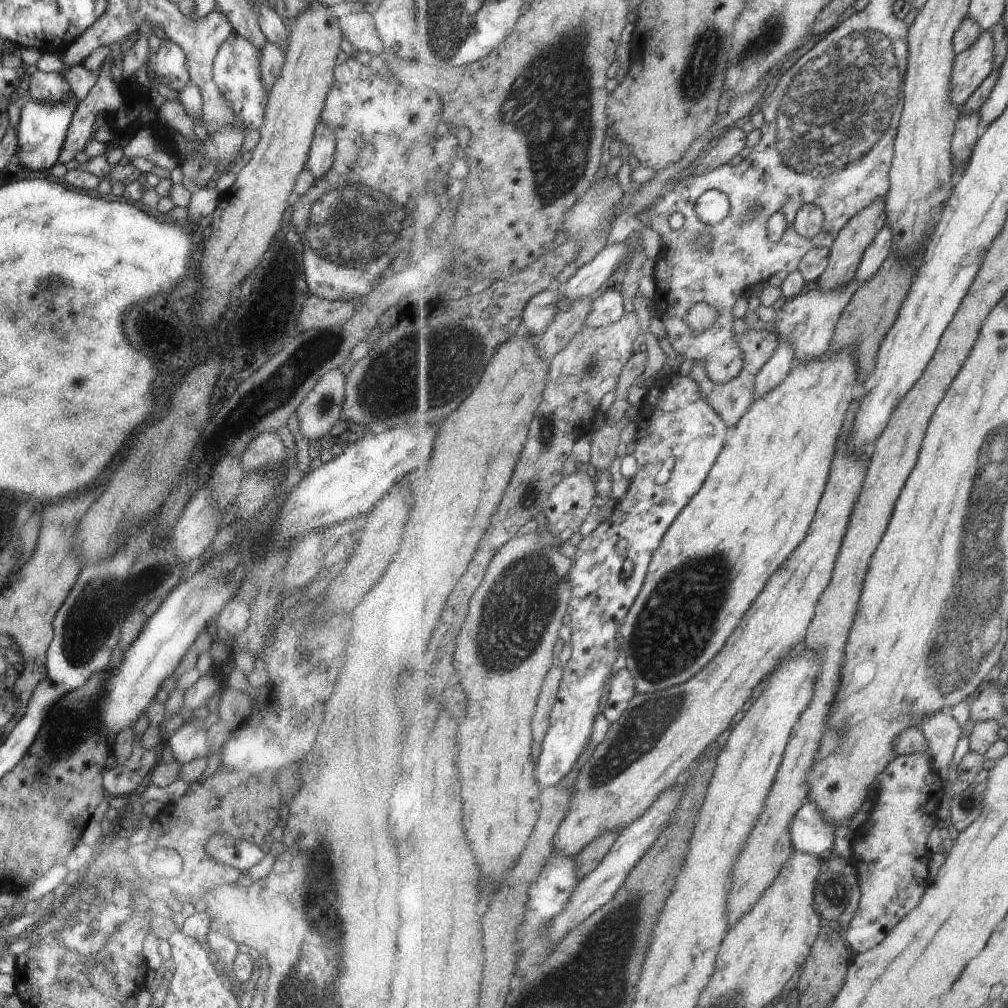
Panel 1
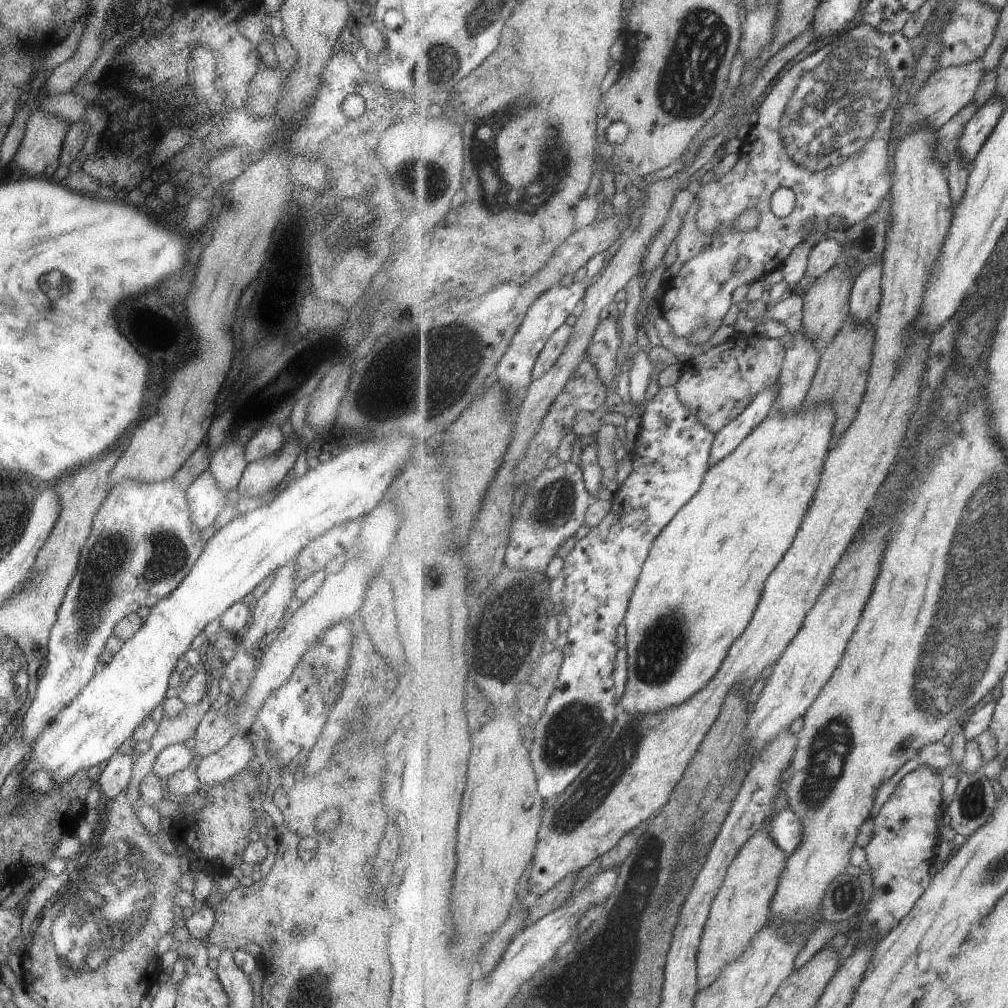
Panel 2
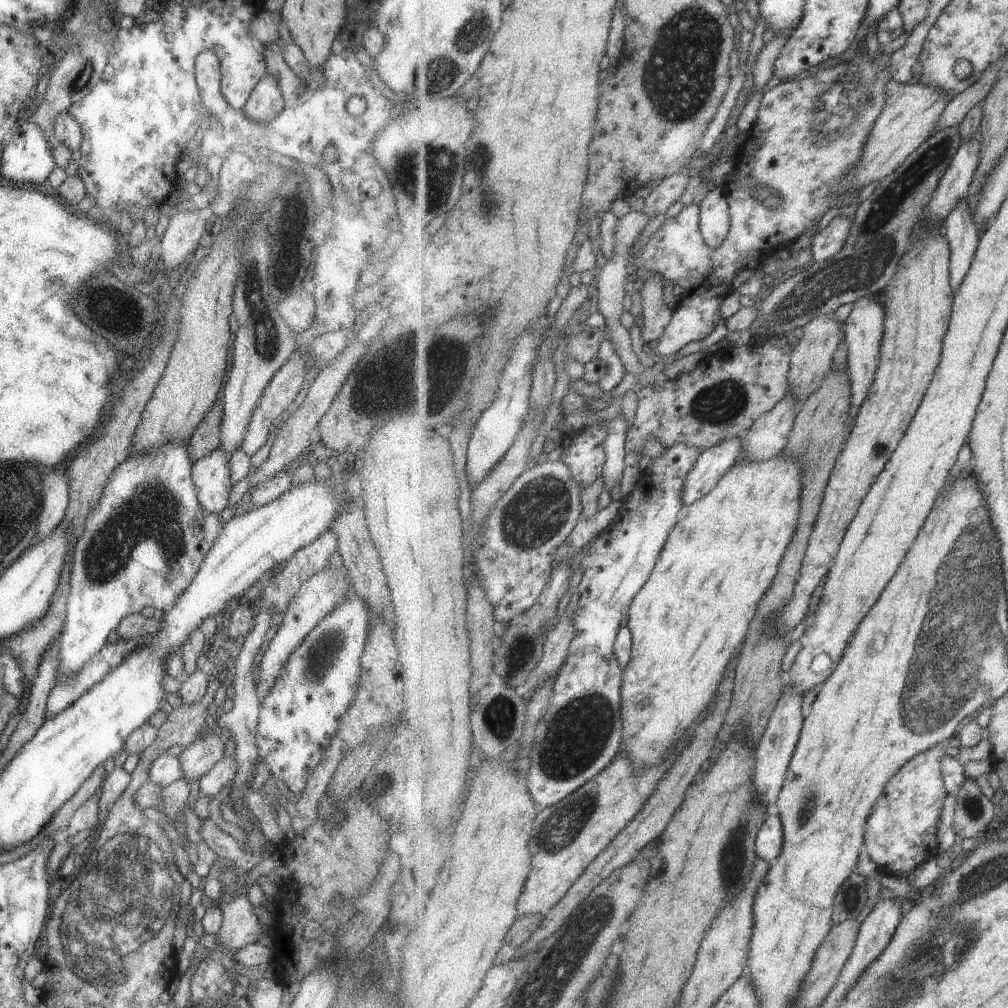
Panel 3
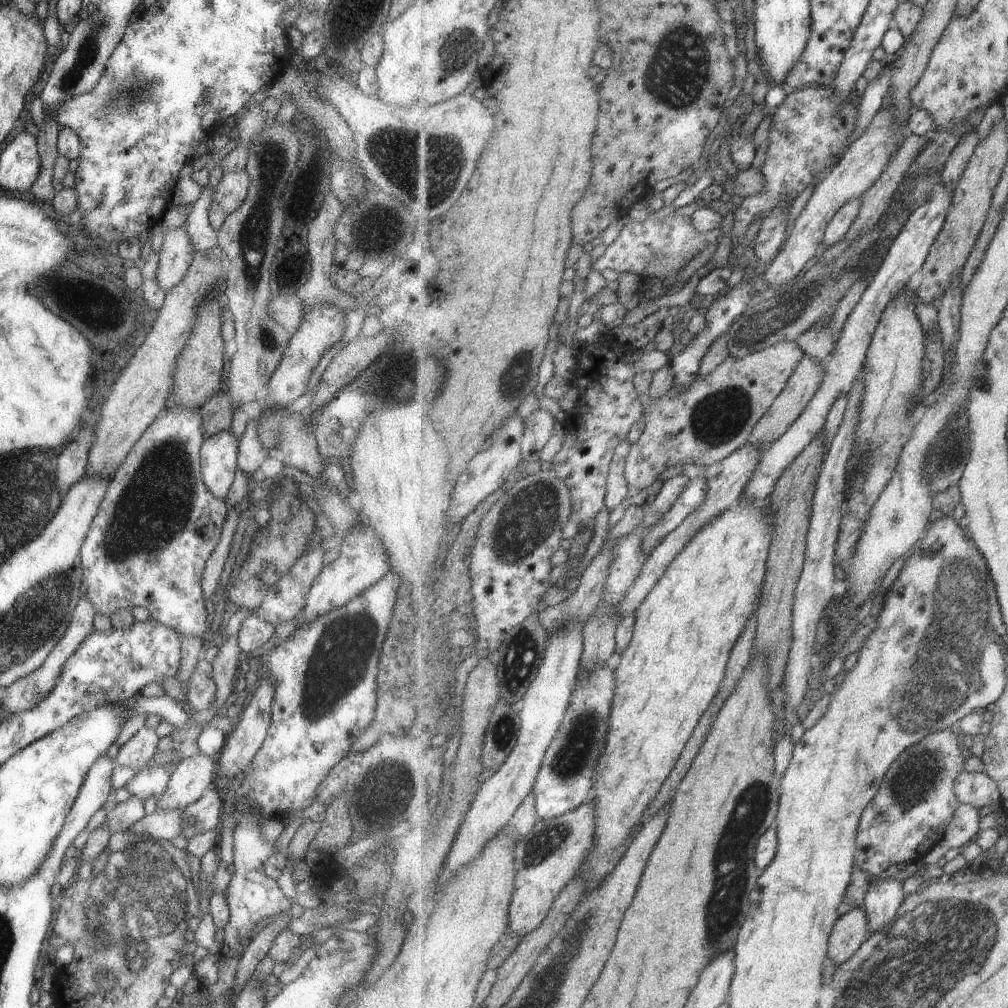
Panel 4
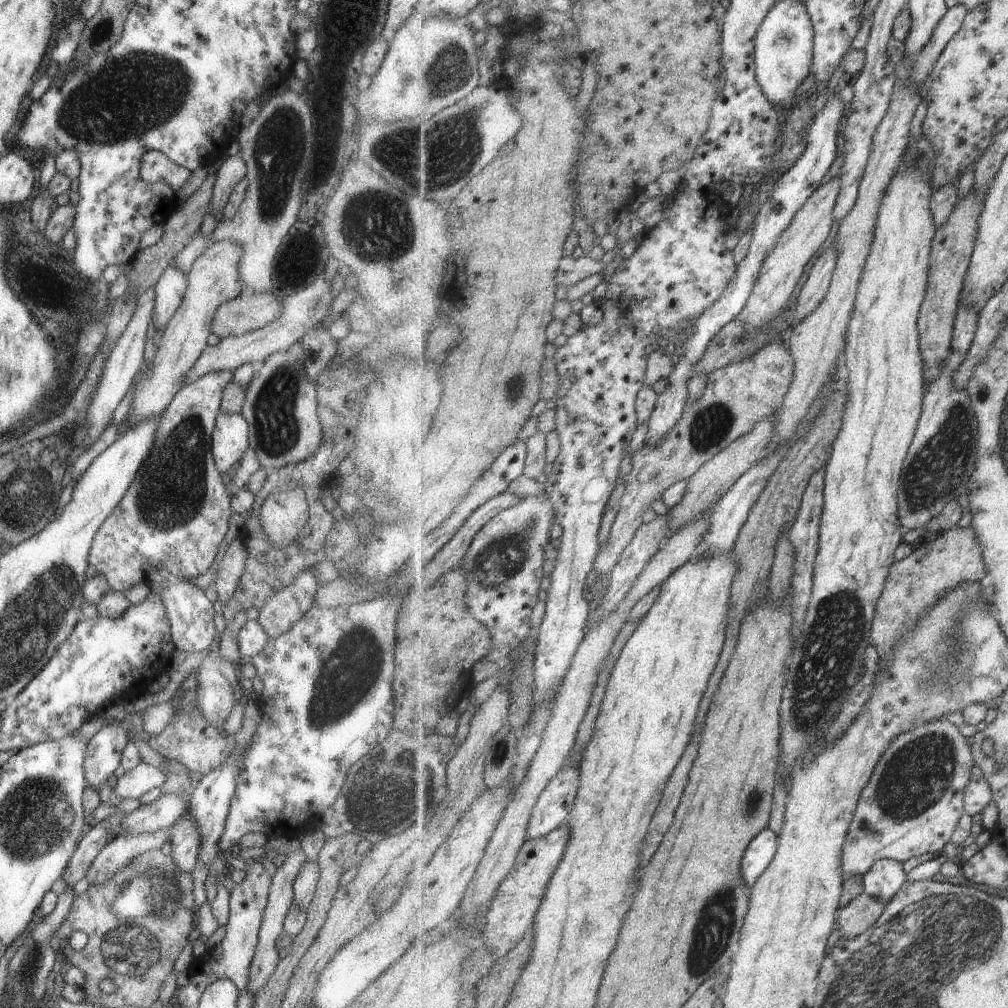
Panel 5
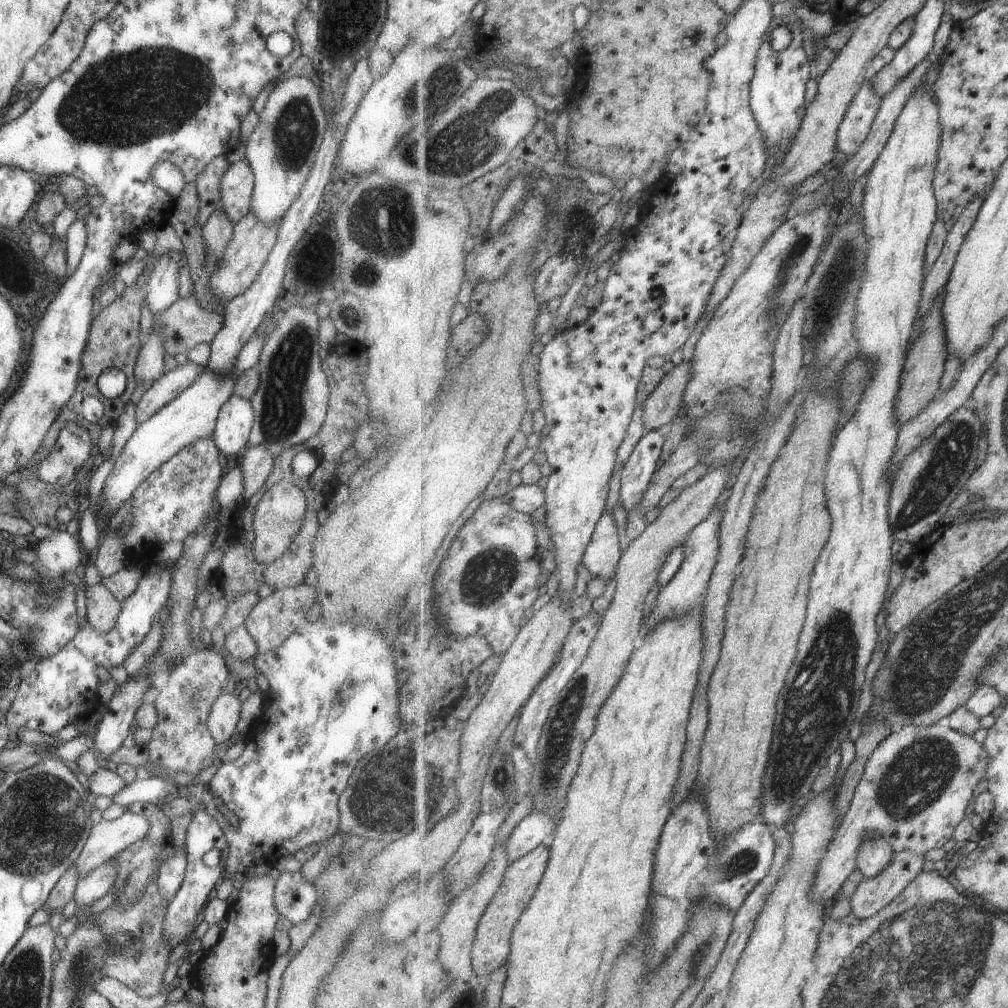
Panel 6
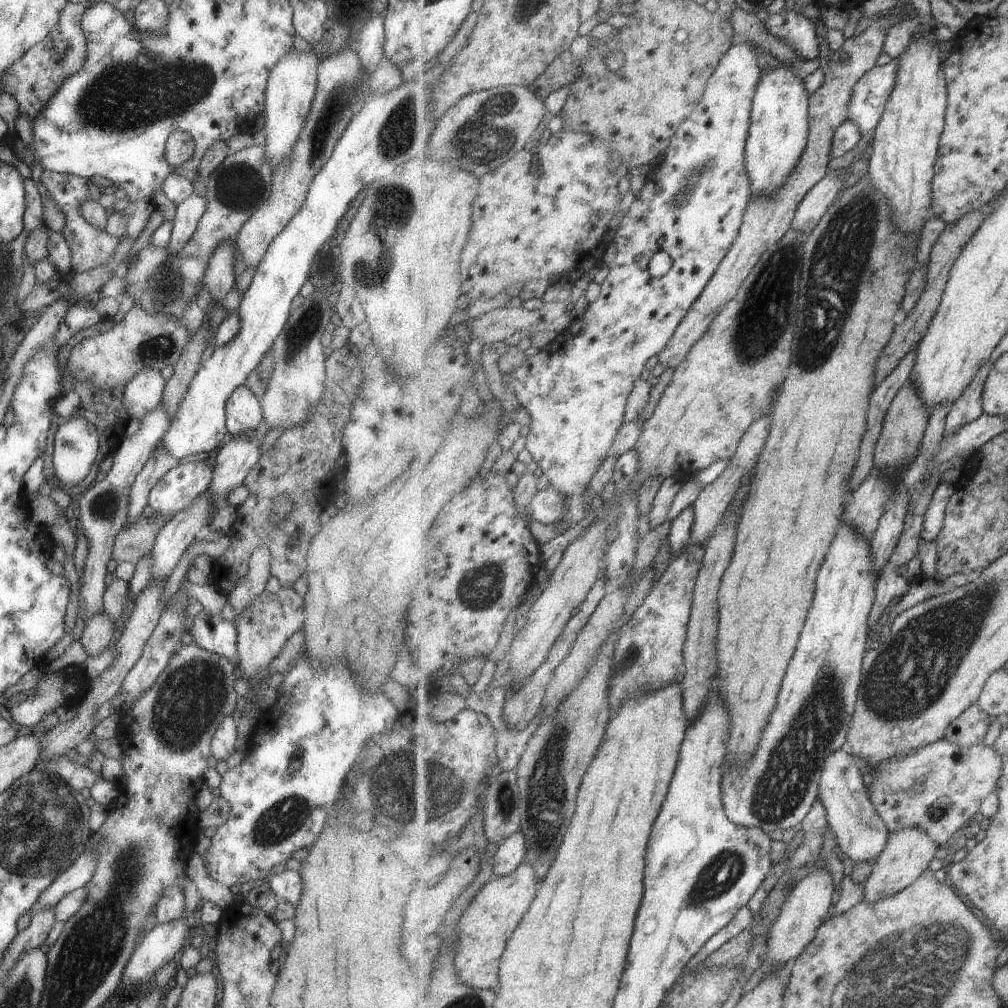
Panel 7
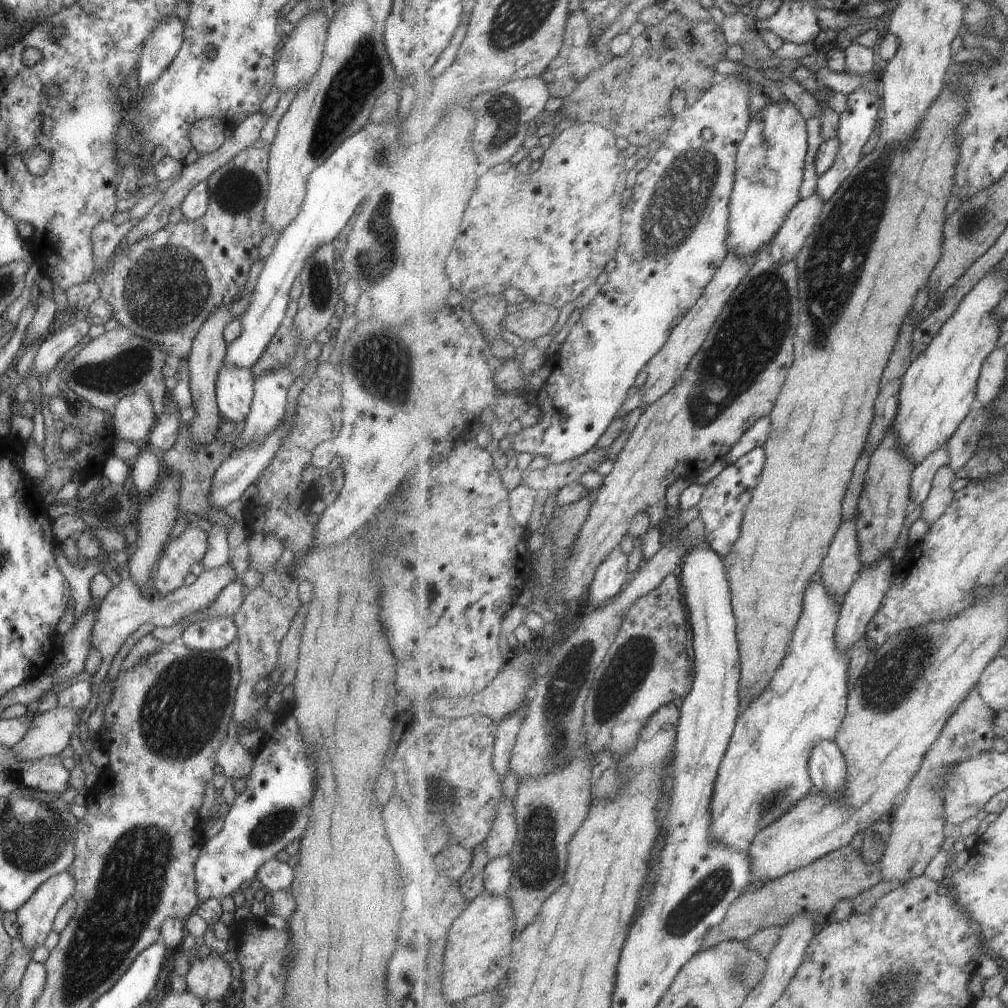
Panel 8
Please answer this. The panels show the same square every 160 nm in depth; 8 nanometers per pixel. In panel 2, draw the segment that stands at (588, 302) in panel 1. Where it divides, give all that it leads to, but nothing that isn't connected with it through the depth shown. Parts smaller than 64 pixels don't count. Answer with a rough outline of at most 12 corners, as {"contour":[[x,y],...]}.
{"contour":[[564,324],[548,338],[532,370],[543,378],[564,353],[573,326]]}

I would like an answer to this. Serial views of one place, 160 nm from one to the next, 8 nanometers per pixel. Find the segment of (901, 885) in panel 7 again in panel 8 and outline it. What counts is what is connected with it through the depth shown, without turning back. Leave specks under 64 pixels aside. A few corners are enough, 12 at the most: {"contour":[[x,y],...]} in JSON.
{"contour":[[975,687],[903,794],[881,860],[896,886],[923,876],[950,827],[949,770],[995,748]]}

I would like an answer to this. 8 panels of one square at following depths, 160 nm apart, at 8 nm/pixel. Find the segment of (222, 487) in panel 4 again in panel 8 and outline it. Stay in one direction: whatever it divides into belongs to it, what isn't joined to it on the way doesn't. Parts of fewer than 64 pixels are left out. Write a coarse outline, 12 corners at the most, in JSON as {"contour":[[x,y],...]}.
{"contour":[[222,365],[214,382],[221,419],[240,426],[250,409],[249,369]]}

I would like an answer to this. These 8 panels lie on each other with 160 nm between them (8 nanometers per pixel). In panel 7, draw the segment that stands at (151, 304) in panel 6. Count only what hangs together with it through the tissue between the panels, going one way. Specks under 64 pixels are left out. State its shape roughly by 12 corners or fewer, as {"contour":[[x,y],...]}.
{"contour":[[193,192],[175,204],[166,249],[174,253],[196,229],[205,197]]}

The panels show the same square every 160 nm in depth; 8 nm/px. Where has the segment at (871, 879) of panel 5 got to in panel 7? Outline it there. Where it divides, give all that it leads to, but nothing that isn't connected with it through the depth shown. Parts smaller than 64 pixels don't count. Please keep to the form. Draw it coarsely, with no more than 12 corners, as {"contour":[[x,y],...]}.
{"contour":[[827,757],[819,797],[837,849],[875,862],[889,830],[857,758]]}

